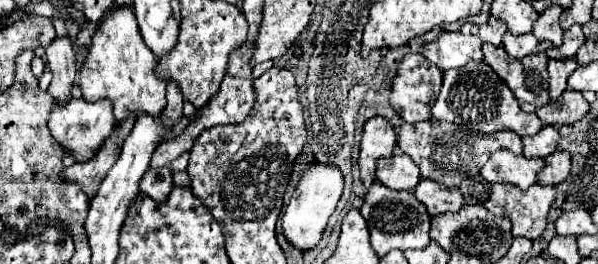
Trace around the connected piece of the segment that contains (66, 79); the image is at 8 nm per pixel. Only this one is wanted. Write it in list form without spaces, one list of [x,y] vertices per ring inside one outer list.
[[[55,37],[47,47],[49,69],[53,73],[53,81],[49,85],[49,93],[55,101],[65,103],[71,97],[71,85],[77,79],[77,59],[73,41],[69,37]]]

